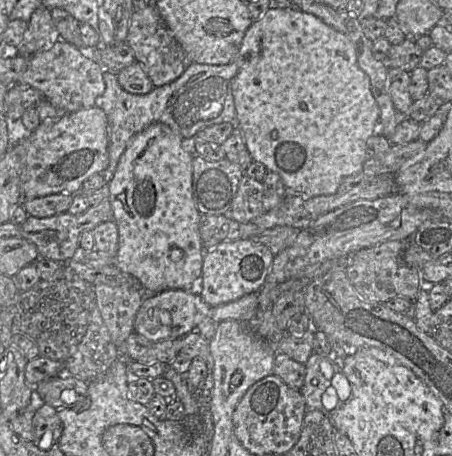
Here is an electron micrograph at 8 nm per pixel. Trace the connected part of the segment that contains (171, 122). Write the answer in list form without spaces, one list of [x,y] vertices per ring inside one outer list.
[[[236,60],[225,65],[192,63],[173,82],[154,87],[145,95],[125,91],[117,80],[117,74],[103,71],[105,91],[95,101],[95,106],[104,111],[108,122],[109,165],[101,173],[110,183],[117,165],[129,142],[139,132],[153,123],[163,123],[183,138],[192,138],[197,132],[222,122],[233,122],[236,117],[231,80],[238,72]]]

